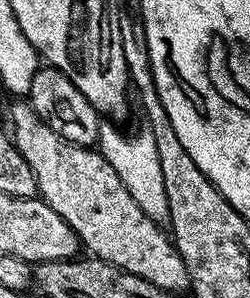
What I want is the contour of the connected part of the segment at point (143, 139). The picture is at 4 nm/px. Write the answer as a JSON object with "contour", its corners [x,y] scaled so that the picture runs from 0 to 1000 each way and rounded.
{"contour":[[[400,406],[388,480],[396,517],[420,523],[420,537],[436,537],[436,554],[452,560],[452,577],[468,577],[468,591],[484,591],[484,617],[500,617],[500,631],[516,631],[516,658],[532,658],[532,671],[548,671],[564,711],[580,711],[580,725],[596,725],[616,745],[664,748],[676,735],[676,671],[660,671],[660,601],[644,591],[644,537],[628,537],[628,483],[612,483],[604,440],[572,430],[560,433],[560,450],[508,456],[460,423],[472,419],[456,406]]]}

